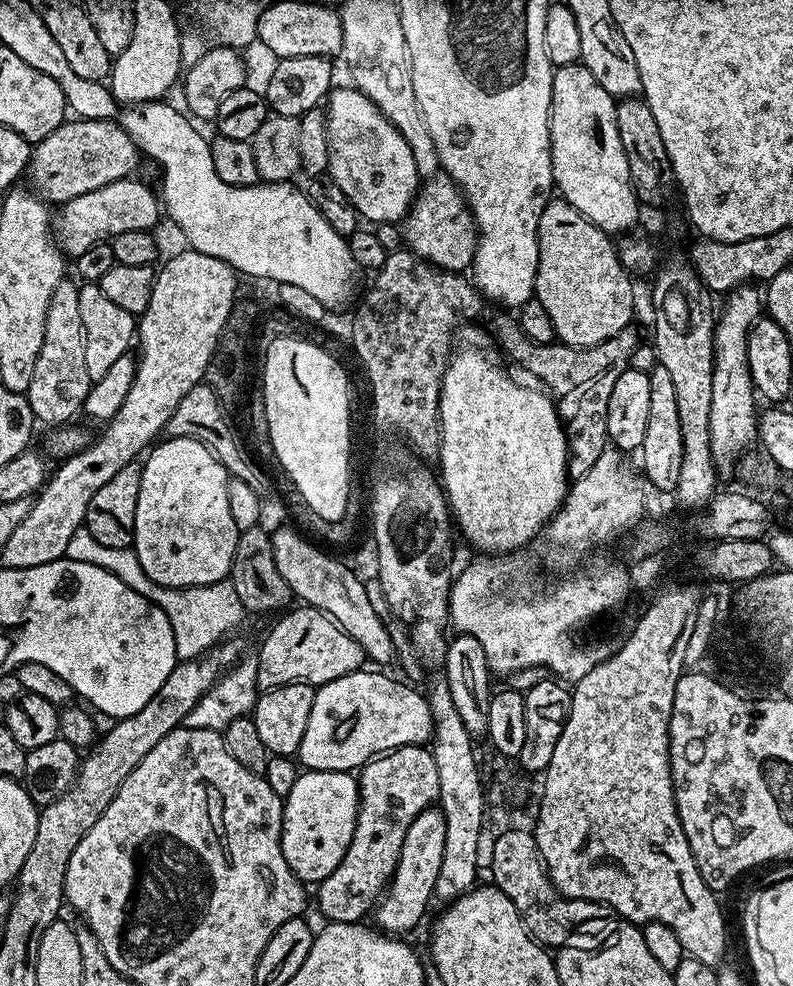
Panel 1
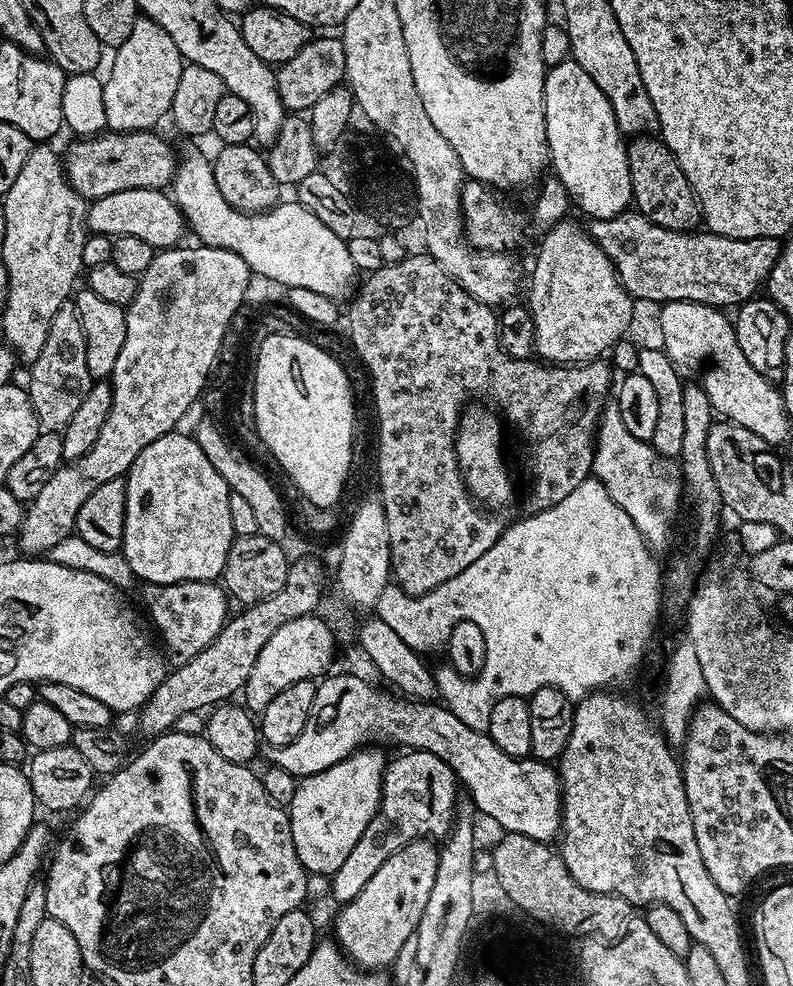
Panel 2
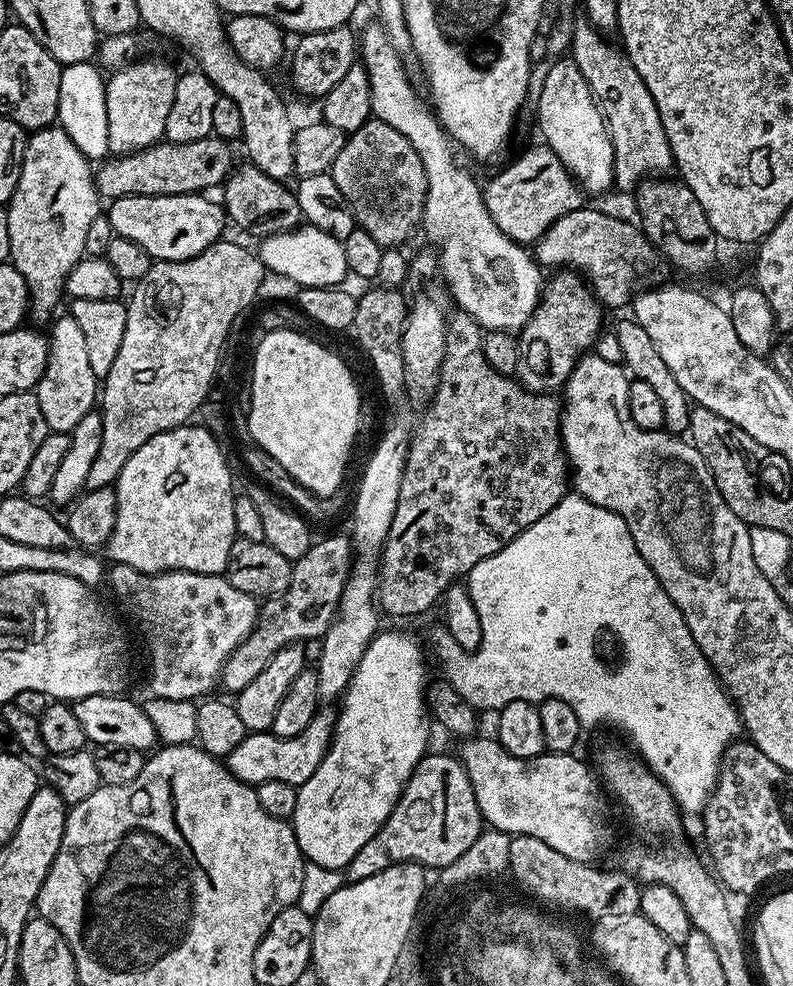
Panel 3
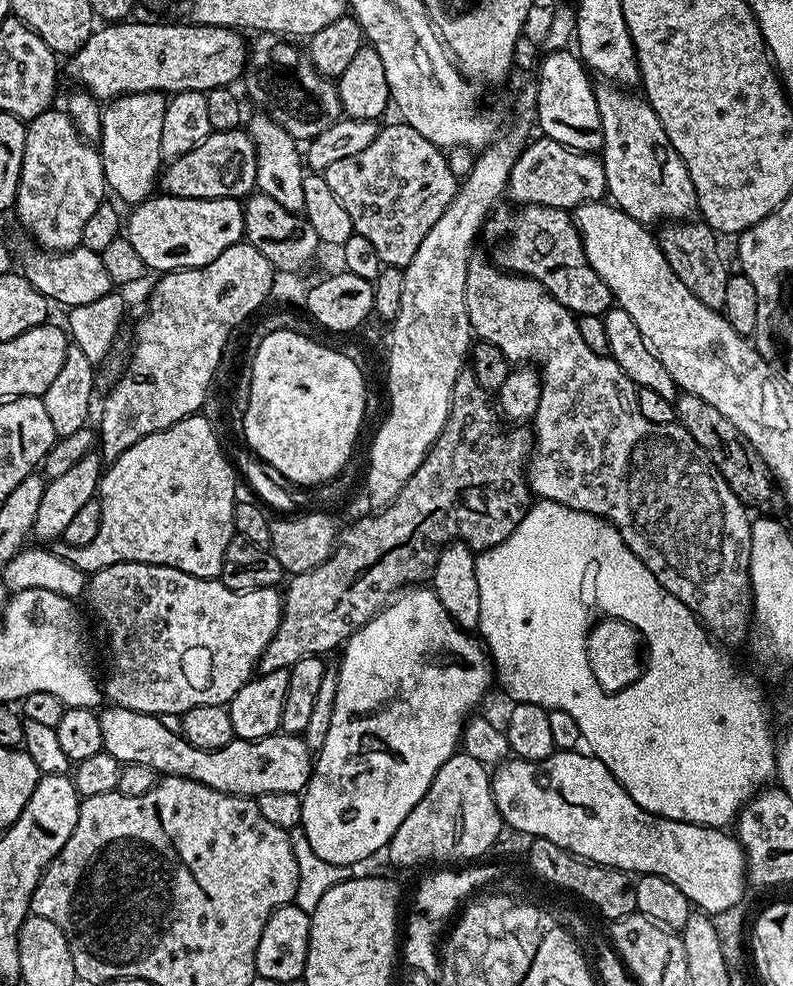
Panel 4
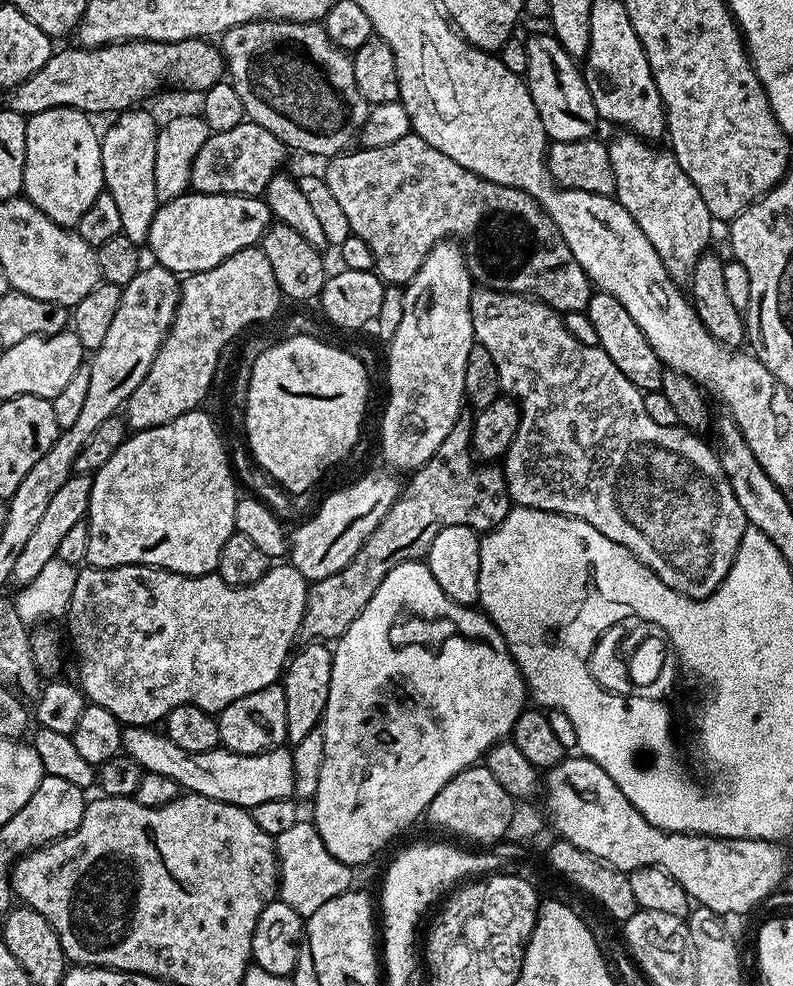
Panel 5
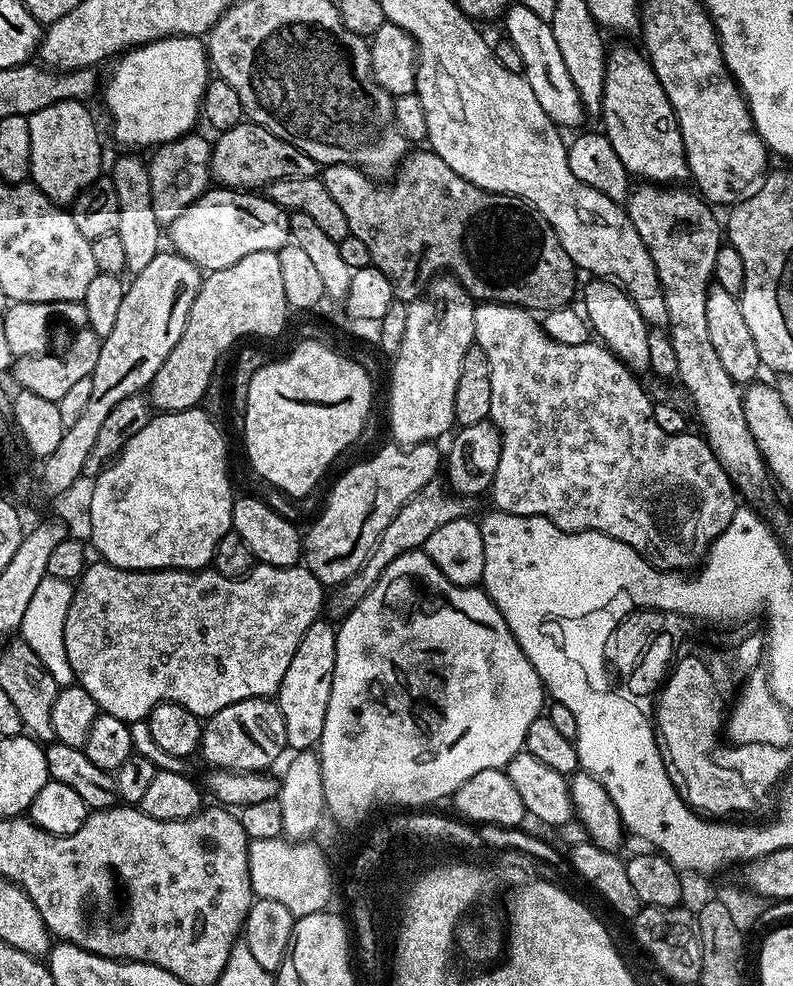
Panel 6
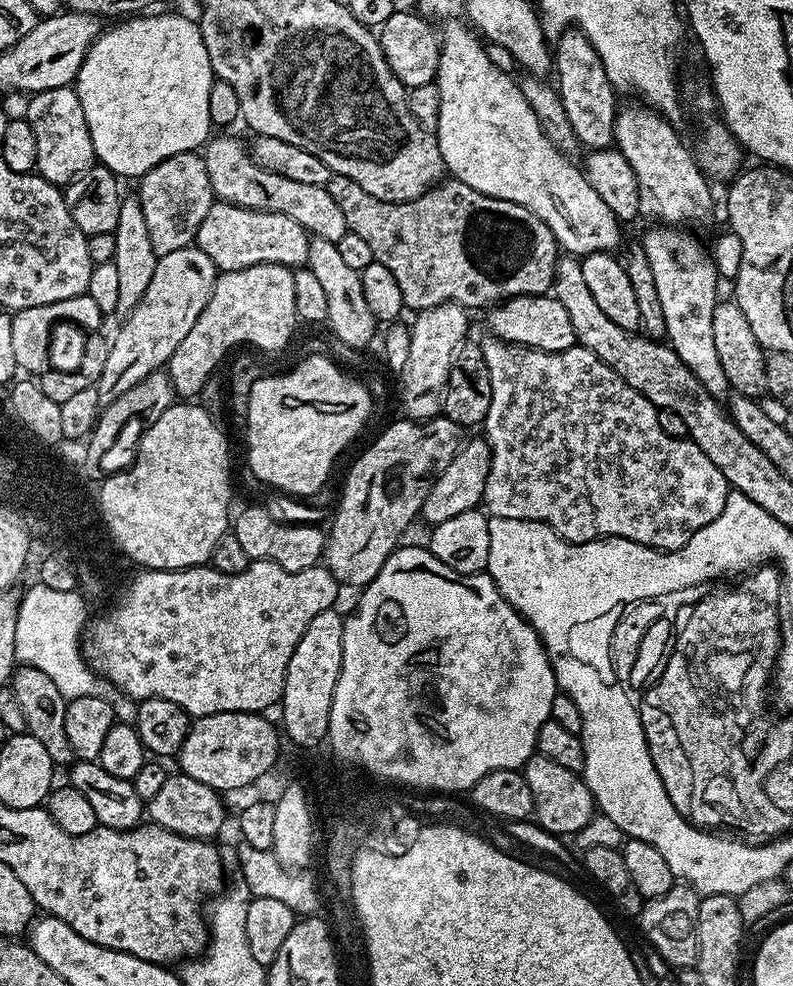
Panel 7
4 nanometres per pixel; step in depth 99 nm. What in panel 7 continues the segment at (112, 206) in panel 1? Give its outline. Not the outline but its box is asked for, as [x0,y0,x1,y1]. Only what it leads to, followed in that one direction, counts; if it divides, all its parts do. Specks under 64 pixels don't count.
[194,202,309,272]

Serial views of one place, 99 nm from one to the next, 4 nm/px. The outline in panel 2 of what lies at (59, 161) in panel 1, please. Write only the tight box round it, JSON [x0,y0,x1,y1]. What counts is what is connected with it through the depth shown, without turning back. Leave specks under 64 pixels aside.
[62,130,178,202]

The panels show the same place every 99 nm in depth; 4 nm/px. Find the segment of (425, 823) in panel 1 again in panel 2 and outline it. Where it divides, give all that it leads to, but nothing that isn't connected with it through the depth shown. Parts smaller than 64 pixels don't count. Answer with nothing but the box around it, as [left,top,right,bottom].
[336,838,440,970]

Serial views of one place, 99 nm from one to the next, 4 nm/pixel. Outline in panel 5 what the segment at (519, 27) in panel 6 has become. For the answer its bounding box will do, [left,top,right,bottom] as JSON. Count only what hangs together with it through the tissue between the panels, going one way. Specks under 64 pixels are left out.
[526,34,598,141]

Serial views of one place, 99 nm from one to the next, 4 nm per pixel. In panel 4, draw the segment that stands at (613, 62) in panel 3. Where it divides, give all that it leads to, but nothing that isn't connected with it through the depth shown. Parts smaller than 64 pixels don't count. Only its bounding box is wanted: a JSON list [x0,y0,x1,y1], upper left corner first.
[595,82,697,226]

